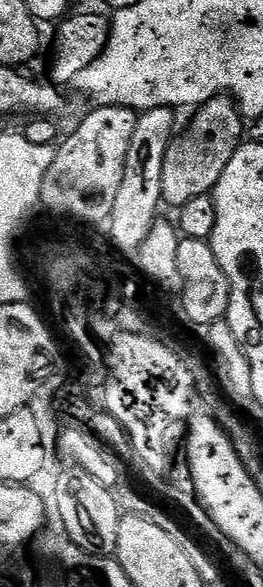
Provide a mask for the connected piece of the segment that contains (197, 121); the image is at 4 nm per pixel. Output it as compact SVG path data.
M217 96L194 111L187 131L171 139L165 152L164 171L161 172L161 192L163 202L178 208L189 204L197 196L205 196L214 191L221 172L233 160L241 143L244 141L243 125L245 119L239 113L234 98Z

